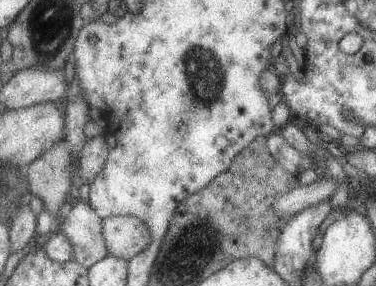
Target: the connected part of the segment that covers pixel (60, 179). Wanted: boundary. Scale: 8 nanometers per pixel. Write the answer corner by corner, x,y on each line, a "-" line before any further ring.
66,142
53,144
26,167
27,190
42,201
54,219
60,221
69,202
69,148

